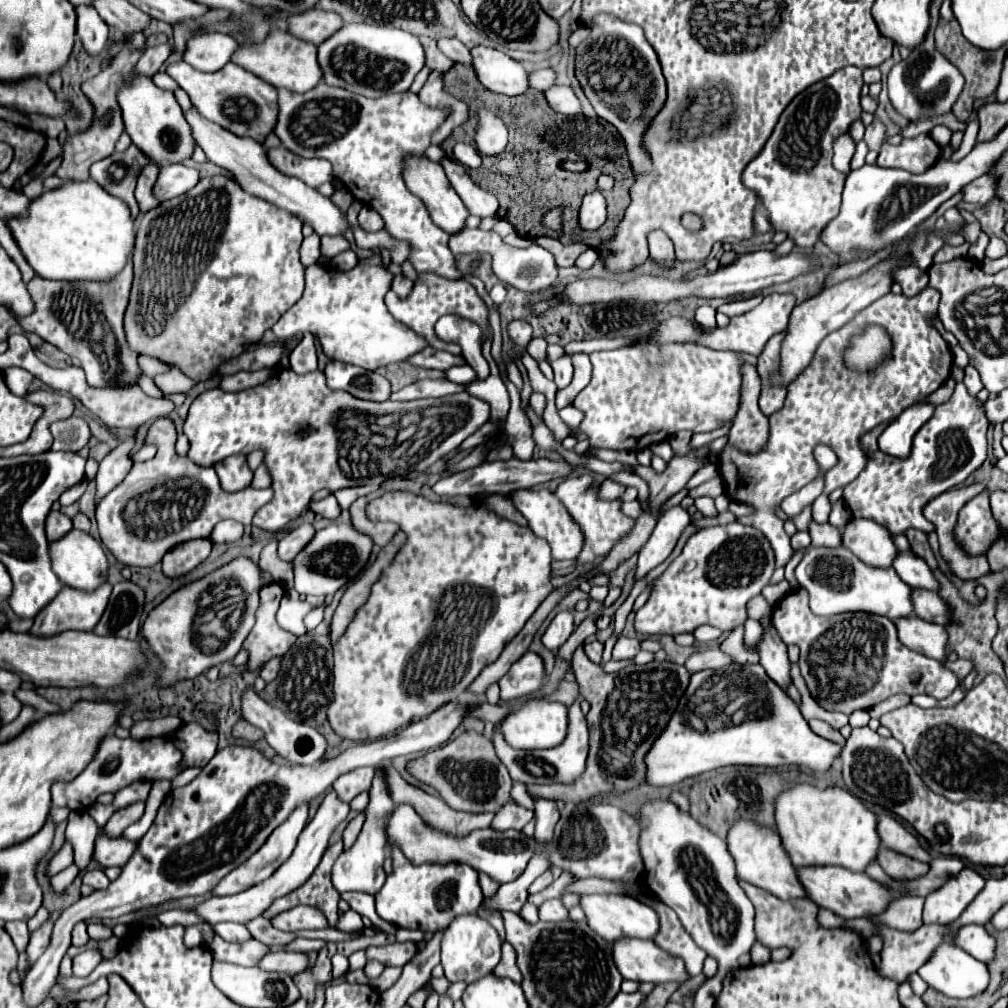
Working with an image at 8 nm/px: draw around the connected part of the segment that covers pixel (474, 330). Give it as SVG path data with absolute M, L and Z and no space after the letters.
M446 315L438 319L436 333L440 339L458 343L462 347L462 355L466 357L470 367L474 367L474 371L478 373L478 379L486 379L490 375L488 361L484 359L482 349L480 349L482 337L484 337L480 325L474 325L472 321L466 321L464 317Z

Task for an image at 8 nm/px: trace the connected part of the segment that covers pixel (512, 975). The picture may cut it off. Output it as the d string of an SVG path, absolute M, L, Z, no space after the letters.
M506 941L502 943L502 961L494 967L492 973L496 977L508 977L508 979L512 979L516 983L522 981L522 975L520 975L518 967L516 967L516 953L514 953L510 943L506 943Z

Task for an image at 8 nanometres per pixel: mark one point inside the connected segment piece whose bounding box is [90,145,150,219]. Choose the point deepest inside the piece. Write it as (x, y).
(117, 174)

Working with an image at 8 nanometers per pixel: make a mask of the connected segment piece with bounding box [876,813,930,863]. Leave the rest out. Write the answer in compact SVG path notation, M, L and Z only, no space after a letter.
M878 813L876 817L878 817L876 829L878 829L878 837L882 837L882 847L888 847L896 853L908 855L908 857L924 861L924 863L930 861L930 855L920 847L918 839L910 831L904 829L904 825L900 825L888 813Z

